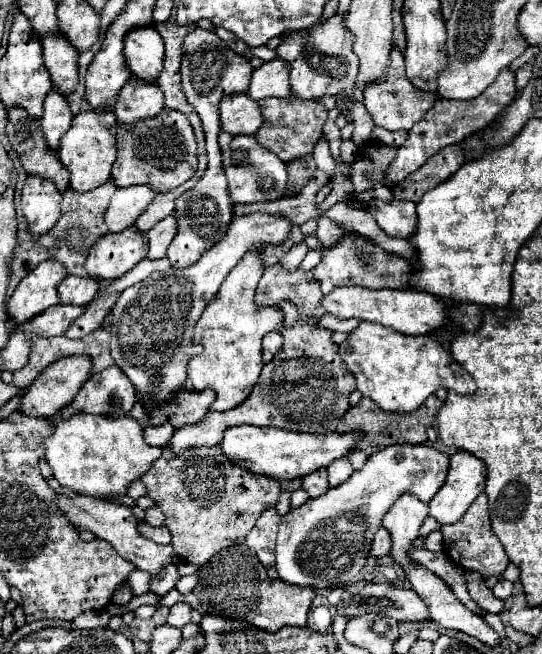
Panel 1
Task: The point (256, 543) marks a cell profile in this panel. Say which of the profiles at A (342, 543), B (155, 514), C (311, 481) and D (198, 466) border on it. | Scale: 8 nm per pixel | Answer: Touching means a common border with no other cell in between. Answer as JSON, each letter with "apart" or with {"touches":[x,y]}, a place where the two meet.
{"A":{"touches":[275,541]},"B":"apart","C":"apart","D":{"touches":[256,522]}}

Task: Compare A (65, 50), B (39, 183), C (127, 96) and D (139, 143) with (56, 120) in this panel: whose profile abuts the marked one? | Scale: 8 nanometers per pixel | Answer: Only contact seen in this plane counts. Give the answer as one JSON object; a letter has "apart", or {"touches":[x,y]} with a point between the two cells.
{"A":{"touches":[59,91]},"B":"apart","C":"apart","D":"apart"}

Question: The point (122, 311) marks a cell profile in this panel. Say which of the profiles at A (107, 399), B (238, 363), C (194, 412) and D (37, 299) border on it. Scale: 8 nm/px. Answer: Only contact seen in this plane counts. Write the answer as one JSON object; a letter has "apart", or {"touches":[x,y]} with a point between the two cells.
{"A":{"touches":[128,379]},"B":{"touches":[208,304]},"C":{"touches":[157,403]},"D":"apart"}

